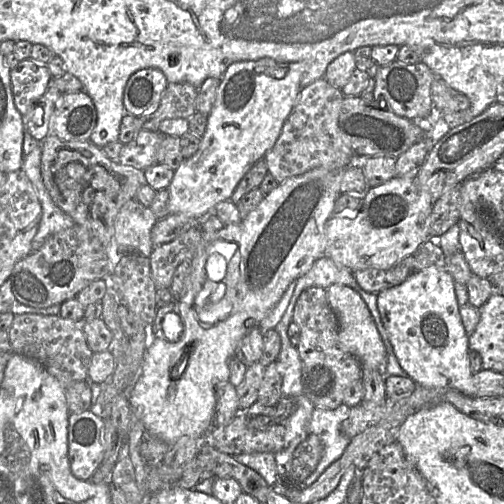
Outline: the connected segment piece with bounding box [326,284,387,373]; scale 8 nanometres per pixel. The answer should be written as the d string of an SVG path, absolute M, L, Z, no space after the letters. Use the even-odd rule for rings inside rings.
M341 284L329 286L326 288L326 293L328 302L339 321L338 340L342 349L355 356L362 366L385 373L386 347L365 301L354 289Z

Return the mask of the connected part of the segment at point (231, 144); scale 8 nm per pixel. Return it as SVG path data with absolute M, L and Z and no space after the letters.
M270 58L237 61L222 75L213 107L200 147L190 158L184 159L174 171L169 187L168 208L171 214L205 218L221 201L230 200L236 186L247 171L275 144L290 115L302 88L300 80L305 71L304 62L280 62Z

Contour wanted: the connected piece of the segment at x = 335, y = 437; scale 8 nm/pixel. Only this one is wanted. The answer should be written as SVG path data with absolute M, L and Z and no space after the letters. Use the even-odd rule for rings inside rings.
M345 404L335 409L315 408L309 423L309 434L318 435L323 442L323 454L314 472L303 482L305 487L314 483L323 471L341 457L350 439L342 432L342 423L349 415Z

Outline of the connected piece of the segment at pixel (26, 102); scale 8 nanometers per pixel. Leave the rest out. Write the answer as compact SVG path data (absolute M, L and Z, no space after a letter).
M31 58L20 61L10 73L15 106L25 117L49 88L53 76L47 64L40 64Z

